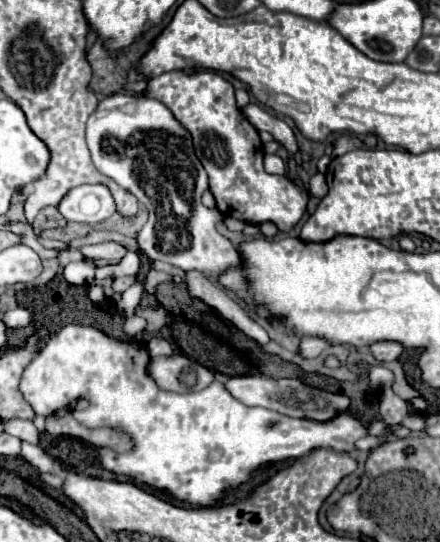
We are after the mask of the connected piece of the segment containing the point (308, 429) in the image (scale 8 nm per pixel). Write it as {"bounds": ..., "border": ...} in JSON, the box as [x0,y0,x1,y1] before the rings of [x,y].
{"bounds":[20,326,386,506],"border":[[[64,326],[58,334],[54,334],[48,344],[44,346],[44,350],[26,366],[24,374],[22,374],[22,380],[20,380],[20,390],[24,394],[24,400],[34,408],[36,414],[42,414],[42,416],[48,416],[52,414],[52,408],[56,408],[56,400],[78,400],[78,398],[84,398],[88,400],[88,408],[80,414],[80,424],[86,426],[86,428],[118,428],[122,430],[126,436],[130,436],[130,440],[134,442],[132,450],[120,454],[120,452],[114,452],[112,448],[98,448],[100,452],[100,462],[106,470],[110,472],[116,472],[116,474],[122,474],[122,476],[128,476],[132,478],[136,484],[148,484],[152,488],[158,488],[158,490],[168,490],[170,494],[174,494],[176,498],[184,500],[184,502],[190,502],[194,506],[212,506],[218,498],[224,496],[224,492],[236,488],[238,484],[246,482],[252,474],[252,470],[258,470],[262,464],[266,462],[282,462],[282,460],[294,460],[294,458],[302,458],[306,456],[310,450],[314,448],[330,448],[330,450],[340,450],[340,452],[352,452],[354,450],[354,442],[366,434],[380,434],[384,432],[386,424],[384,422],[374,422],[370,428],[364,428],[360,424],[358,418],[354,418],[352,414],[344,412],[340,416],[336,416],[334,420],[328,420],[328,422],[316,422],[316,420],[300,420],[300,418],[288,418],[284,414],[278,414],[278,412],[270,412],[266,408],[250,408],[242,402],[238,402],[222,382],[212,382],[208,388],[200,390],[200,392],[186,392],[186,394],[174,394],[174,392],[166,392],[162,388],[156,386],[154,378],[150,378],[146,366],[150,362],[150,354],[148,354],[148,348],[144,344],[138,344],[138,342],[122,342],[122,340],[116,340],[116,338],[110,338],[106,336],[104,332],[96,330],[96,328],[88,328],[88,326]]]}

